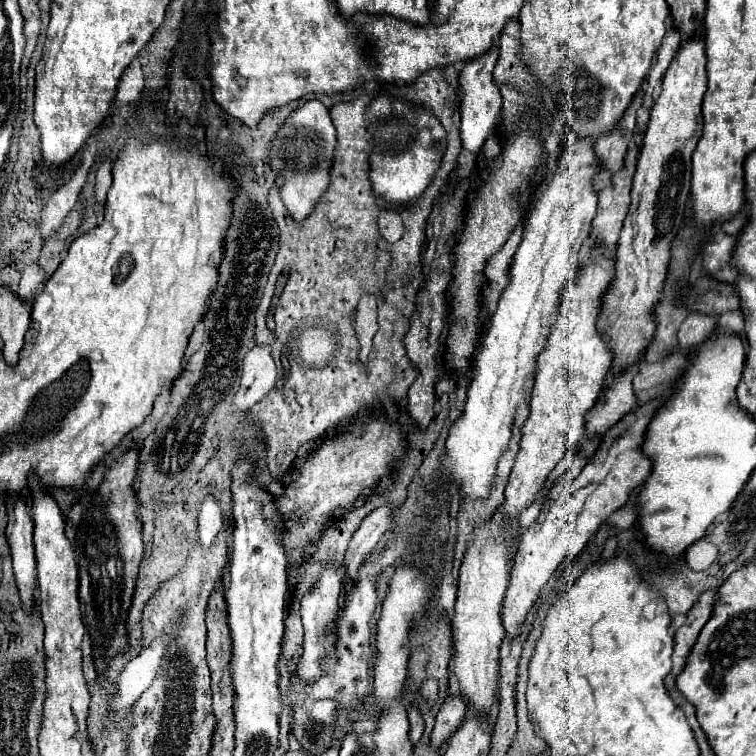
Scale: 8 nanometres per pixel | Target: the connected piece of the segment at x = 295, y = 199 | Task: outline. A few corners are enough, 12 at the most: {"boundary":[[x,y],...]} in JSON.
{"boundary":[[322,101],[270,141],[280,197],[302,223],[330,185],[336,127]]}

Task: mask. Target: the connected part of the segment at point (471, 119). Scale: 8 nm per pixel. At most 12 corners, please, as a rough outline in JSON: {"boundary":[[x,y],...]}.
{"boundary":[[494,45],[466,63],[460,137],[480,159],[498,127],[500,89],[492,81]]}

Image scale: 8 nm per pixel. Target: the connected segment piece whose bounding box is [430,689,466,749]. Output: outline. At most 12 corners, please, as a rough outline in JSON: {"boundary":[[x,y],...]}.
{"boundary":[[452,689],[436,717],[430,747],[438,749],[466,717],[466,703]]}

